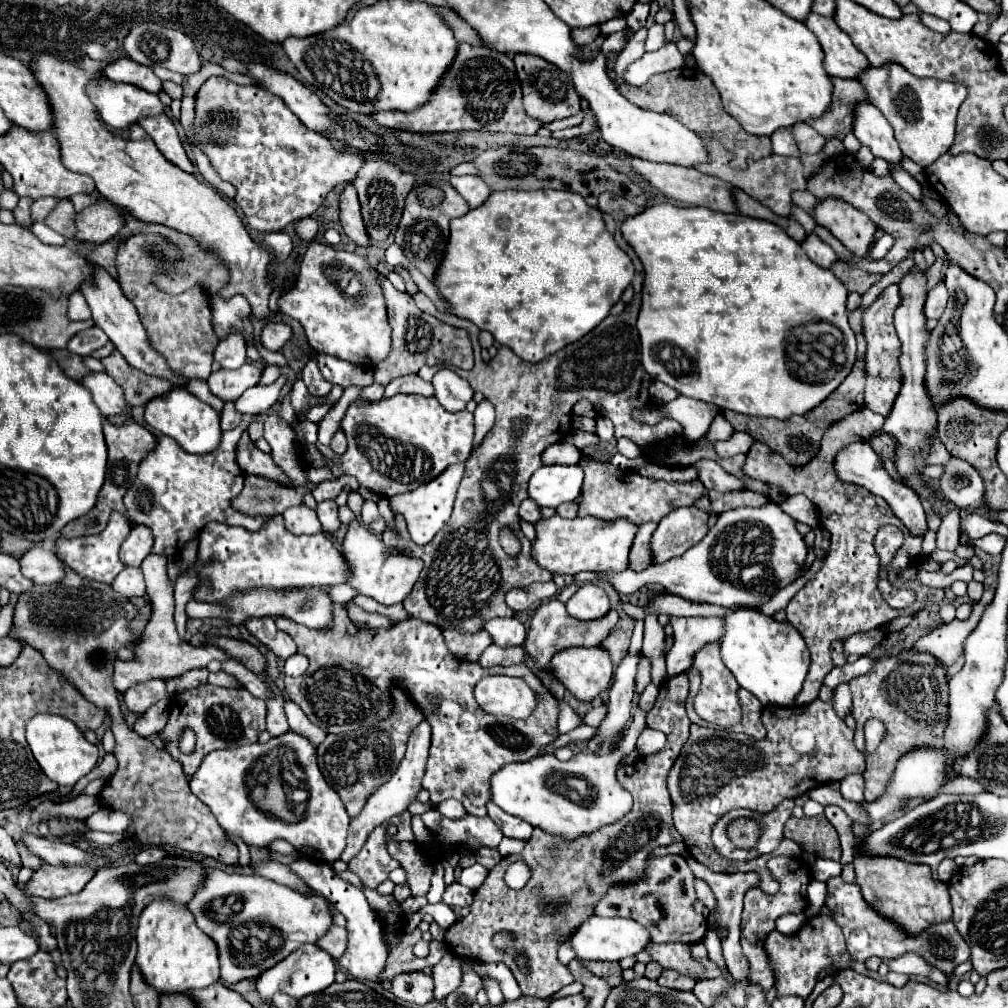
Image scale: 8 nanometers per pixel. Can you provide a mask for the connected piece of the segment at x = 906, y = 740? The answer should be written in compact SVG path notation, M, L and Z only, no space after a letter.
M899 652L897 656L883 656L875 668L863 676L851 680L853 692L853 718L857 722L855 744L863 748L863 724L869 718L877 718L885 724L887 732L873 754L867 754L865 778L865 800L875 800L889 776L893 774L897 758L913 744L941 744L941 730L945 728L947 716L947 680L943 666L929 654Z

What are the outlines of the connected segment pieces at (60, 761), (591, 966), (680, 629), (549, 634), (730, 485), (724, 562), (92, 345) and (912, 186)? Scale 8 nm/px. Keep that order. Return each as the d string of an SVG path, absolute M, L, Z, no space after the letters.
M37 714L27 724L27 744L45 776L59 786L75 786L79 778L97 766L97 746L89 744L83 732L67 718L53 714Z
M581 962L583 968L587 968L589 972L597 974L599 978L603 978L605 982L609 982L611 986L613 984L619 984L623 980L621 976L621 966L617 962Z
M671 616L675 644L667 652L667 674L681 674L691 668L691 660L699 648L707 642L721 640L721 620L719 618L679 618Z
M553 598L553 600L541 604L537 608L537 612L533 614L529 630L527 630L527 638L525 638L525 650L539 668L547 668L551 656L559 650L565 650L569 646L601 646L601 642L609 636L609 632L617 624L617 620L619 620L619 614L613 608L611 608L611 612L607 612L603 618L597 618L597 620L587 620L587 622L573 620L573 616L567 614L565 604L559 602L557 598Z
M697 460L695 464L691 464L693 468L697 468L699 480L705 484L705 488L713 488L717 492L727 492L727 490L743 490L745 484L727 474L715 460Z
M767 502L761 508L735 508L721 512L707 536L681 558L649 566L639 574L625 570L621 574L601 572L601 576L605 576L619 594L633 594L647 584L661 584L667 592L691 602L709 602L723 608L739 604L763 606L777 590L795 582L805 558L807 546L795 528L795 520L787 516L779 504Z
M93 326L93 328L89 328L85 332L79 332L77 336L73 336L73 340L68 342L66 348L73 354L87 356L95 350L103 348L107 342L109 342L107 334L101 328Z
M899 169L898 171L892 173L892 178L897 182L897 184L906 192L911 194L917 201L922 202L922 187L921 185L905 170Z

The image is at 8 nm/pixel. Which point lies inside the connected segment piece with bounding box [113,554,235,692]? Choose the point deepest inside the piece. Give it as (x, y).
(161, 654)

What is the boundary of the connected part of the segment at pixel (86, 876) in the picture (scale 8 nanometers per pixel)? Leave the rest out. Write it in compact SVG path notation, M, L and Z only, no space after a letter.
M43 864L37 872L33 872L25 890L29 896L39 898L59 898L67 894L77 894L85 884L93 878L93 868L85 866L49 866Z

